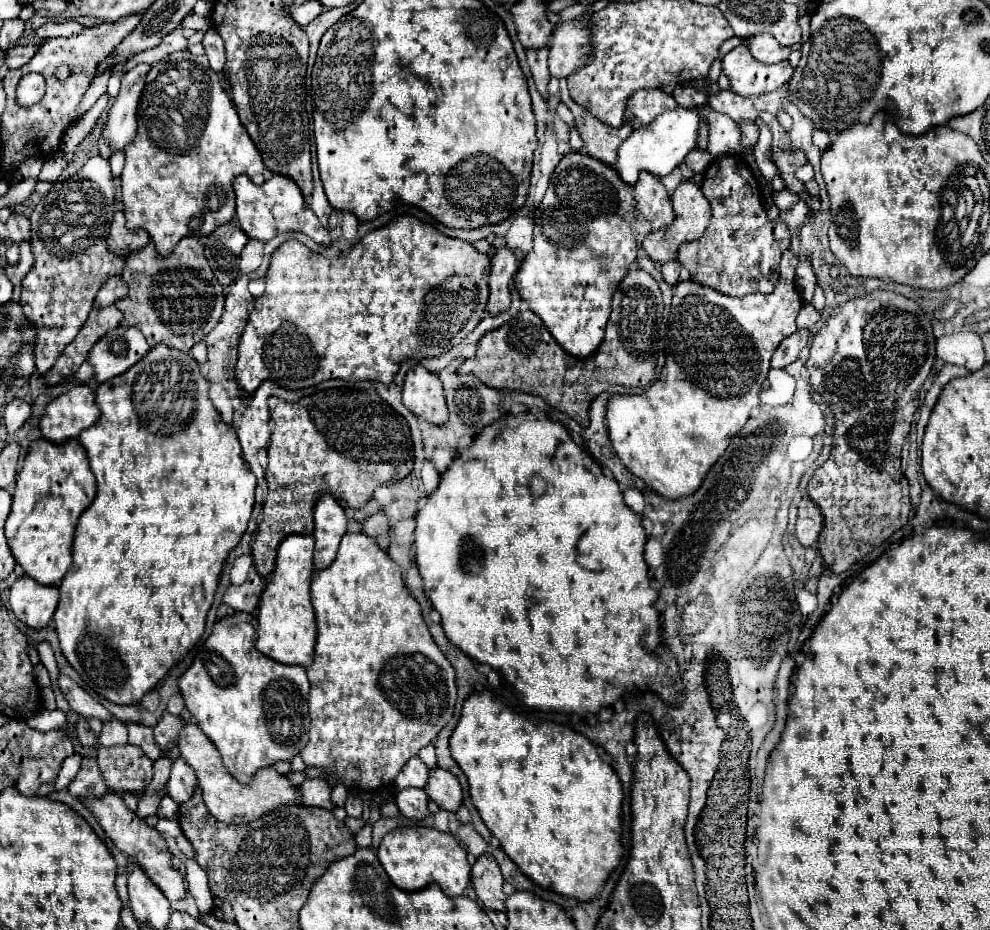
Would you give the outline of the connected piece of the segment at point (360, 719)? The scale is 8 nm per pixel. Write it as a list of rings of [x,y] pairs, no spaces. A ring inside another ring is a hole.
[[[347,532],[333,564],[313,572],[311,604],[317,620],[317,644],[313,662],[305,668],[311,682],[311,730],[301,758],[307,768],[321,768],[325,772],[329,788],[337,784],[353,790],[385,788],[395,780],[405,762],[431,744],[451,720],[457,700],[455,670],[429,634],[417,600],[405,588],[401,568],[361,532]],[[403,666],[409,678],[399,676],[399,668]]]

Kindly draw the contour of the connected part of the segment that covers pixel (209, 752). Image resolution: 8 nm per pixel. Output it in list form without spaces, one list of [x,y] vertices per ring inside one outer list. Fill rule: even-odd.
[[[185,720],[183,730],[179,732],[177,748],[181,752],[181,758],[185,758],[187,764],[197,774],[197,782],[199,782],[201,796],[203,796],[203,802],[205,802],[207,810],[217,820],[221,820],[225,824],[247,824],[247,822],[259,818],[261,814],[265,814],[269,810],[275,810],[275,808],[285,806],[285,804],[299,804],[301,802],[297,798],[295,786],[283,774],[279,774],[279,772],[275,772],[271,768],[263,768],[263,770],[255,772],[249,784],[237,782],[225,770],[225,766],[223,766],[223,762],[219,758],[219,752],[215,750],[215,744],[191,720]]]

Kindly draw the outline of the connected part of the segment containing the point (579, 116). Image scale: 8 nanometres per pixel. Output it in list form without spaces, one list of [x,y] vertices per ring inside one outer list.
[[[567,92],[561,94],[561,100],[571,108],[573,116],[575,116],[575,126],[579,128],[583,144],[587,146],[587,154],[605,164],[615,164],[617,148],[623,142],[619,136],[619,130],[599,122],[595,116],[591,116],[587,110],[583,110],[583,106],[575,104]]]

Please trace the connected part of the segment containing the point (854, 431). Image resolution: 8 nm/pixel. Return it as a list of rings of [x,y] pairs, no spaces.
[[[873,290],[871,294],[837,306],[811,340],[807,360],[811,386],[831,408],[835,430],[831,454],[811,476],[807,494],[823,514],[825,524],[819,534],[817,548],[823,554],[827,568],[835,574],[845,572],[865,554],[879,548],[909,520],[911,500],[907,478],[901,472],[901,446],[911,428],[913,414],[919,406],[919,394],[933,362],[935,336],[929,316],[913,300],[889,290]]]

